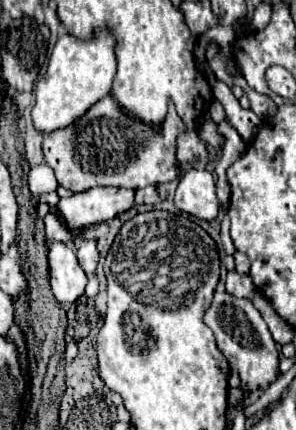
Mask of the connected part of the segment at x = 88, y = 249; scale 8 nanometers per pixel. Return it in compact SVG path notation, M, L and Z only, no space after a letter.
M82 241L78 247L78 261L86 275L92 275L98 265L98 251L96 251L96 241Z

